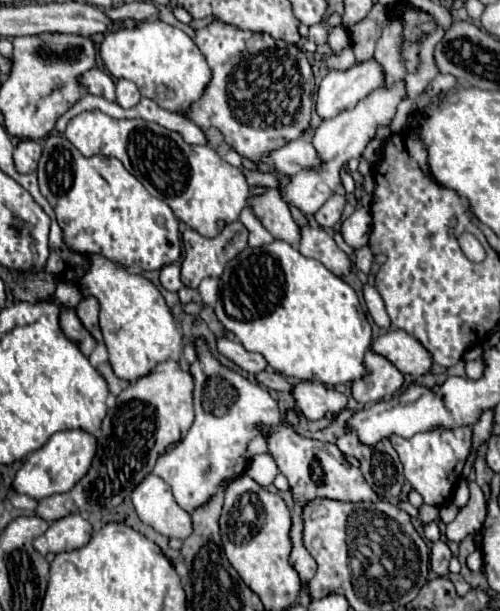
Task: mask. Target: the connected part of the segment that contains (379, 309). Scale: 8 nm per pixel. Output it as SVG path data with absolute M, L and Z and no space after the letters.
M364 284L364 300L366 300L366 306L368 306L368 312L370 312L372 320L380 328L388 330L390 328L390 316L386 314L386 306L382 302L382 296L378 294L378 290L374 286L366 286Z

